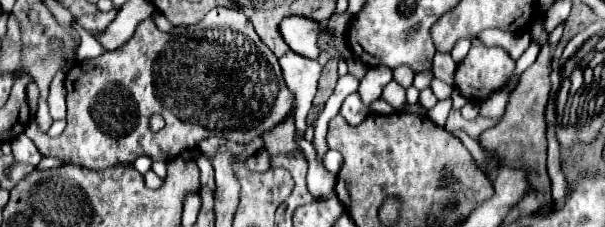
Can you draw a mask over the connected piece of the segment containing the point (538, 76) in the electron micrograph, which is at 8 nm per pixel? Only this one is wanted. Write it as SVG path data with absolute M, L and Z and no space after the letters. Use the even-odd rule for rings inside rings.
M538 19L532 25L530 35L540 41L540 55L534 61L530 69L526 69L520 75L520 81L516 89L510 95L508 107L500 123L480 135L480 145L488 149L490 153L496 153L500 157L500 165L506 163L520 163L522 167L530 171L530 185L540 191L550 191L550 179L546 173L546 125L544 125L544 109L548 103L550 93L550 59L552 59L552 47L548 45L548 35L544 33L542 19ZM526 157L526 161L524 161Z

